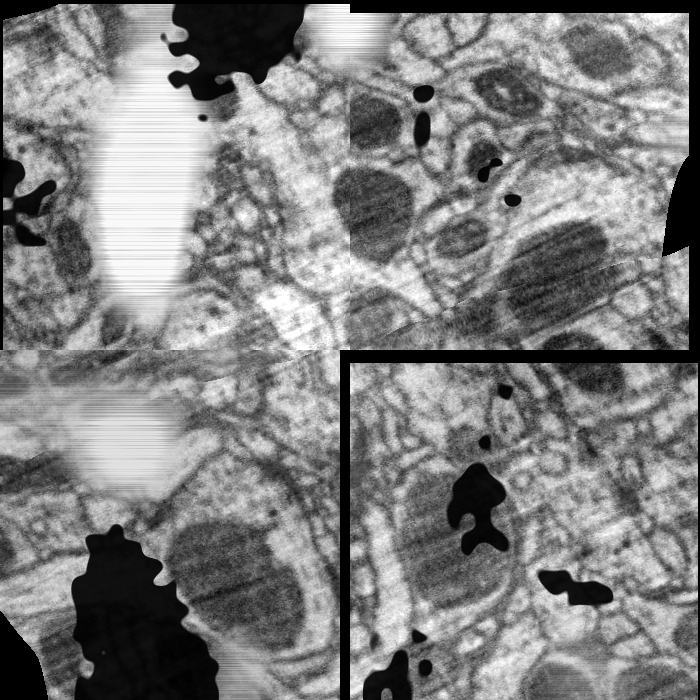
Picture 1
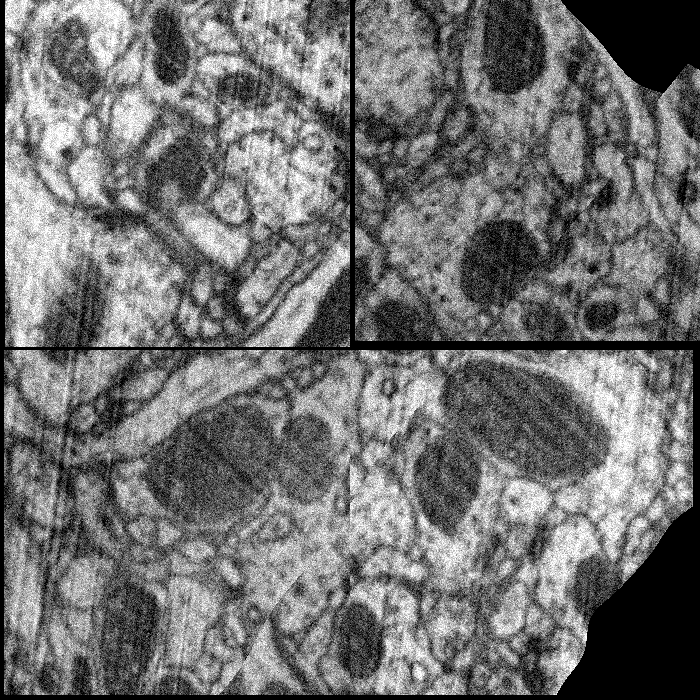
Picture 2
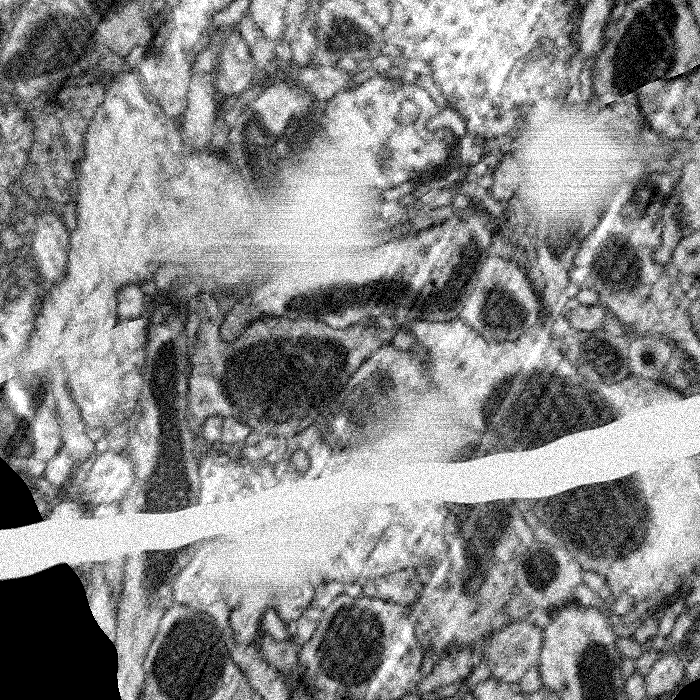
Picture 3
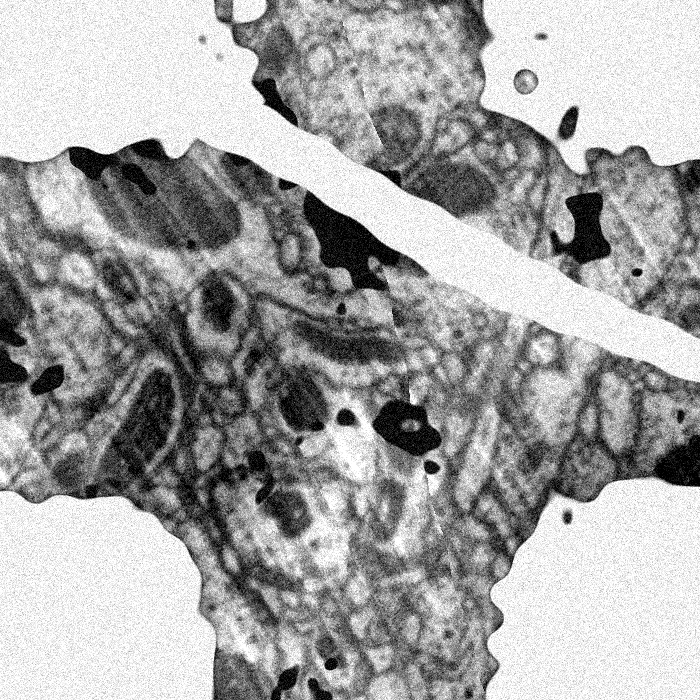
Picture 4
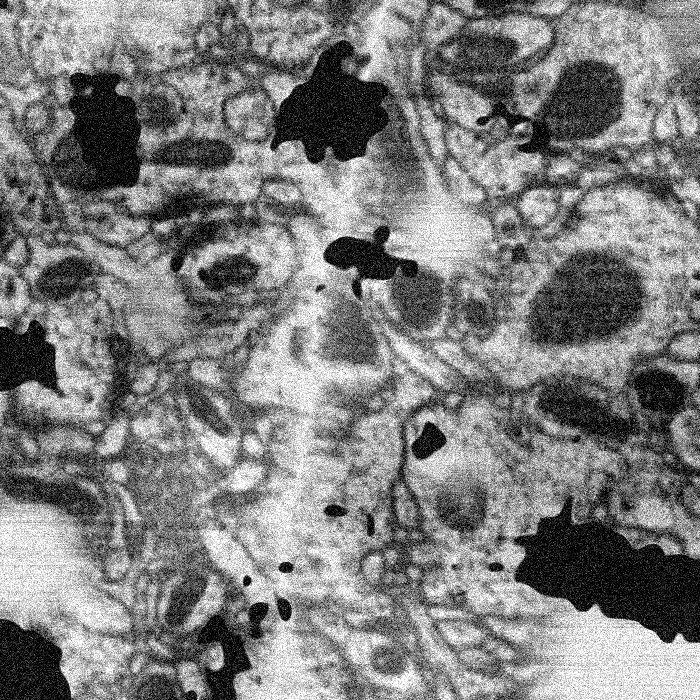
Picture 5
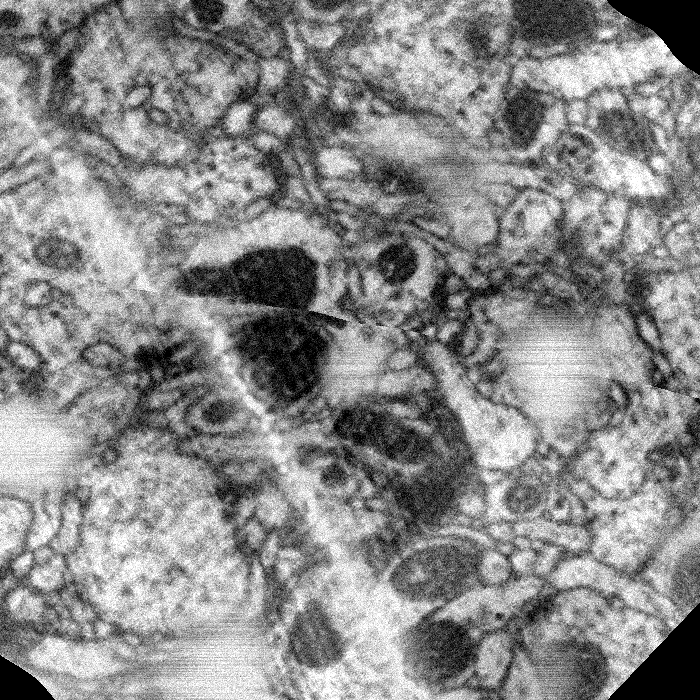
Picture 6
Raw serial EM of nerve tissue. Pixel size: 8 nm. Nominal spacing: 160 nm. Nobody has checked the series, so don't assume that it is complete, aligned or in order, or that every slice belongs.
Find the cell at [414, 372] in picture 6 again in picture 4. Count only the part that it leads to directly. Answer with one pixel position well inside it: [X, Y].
[222, 636]

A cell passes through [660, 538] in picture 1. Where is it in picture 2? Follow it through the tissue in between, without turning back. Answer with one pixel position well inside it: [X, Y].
[316, 643]

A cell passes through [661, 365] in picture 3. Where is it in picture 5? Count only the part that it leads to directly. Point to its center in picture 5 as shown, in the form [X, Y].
[538, 206]

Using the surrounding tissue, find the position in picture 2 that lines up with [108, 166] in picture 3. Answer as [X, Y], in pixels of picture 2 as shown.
[24, 298]

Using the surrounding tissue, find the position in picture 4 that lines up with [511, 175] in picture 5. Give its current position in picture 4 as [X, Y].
[81, 312]

